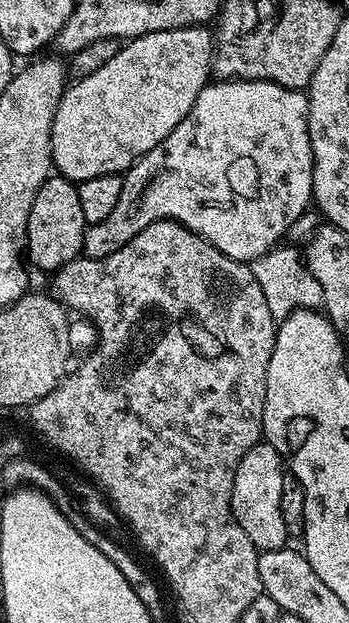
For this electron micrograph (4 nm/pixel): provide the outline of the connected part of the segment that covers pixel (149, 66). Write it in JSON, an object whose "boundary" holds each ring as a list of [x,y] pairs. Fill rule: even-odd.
{"boundary":[[[207,26],[161,30],[126,41],[101,70],[80,76],[64,92],[51,127],[51,162],[66,180],[88,180],[101,174],[122,174],[169,134],[193,110],[197,94],[212,79],[215,37]]]}

